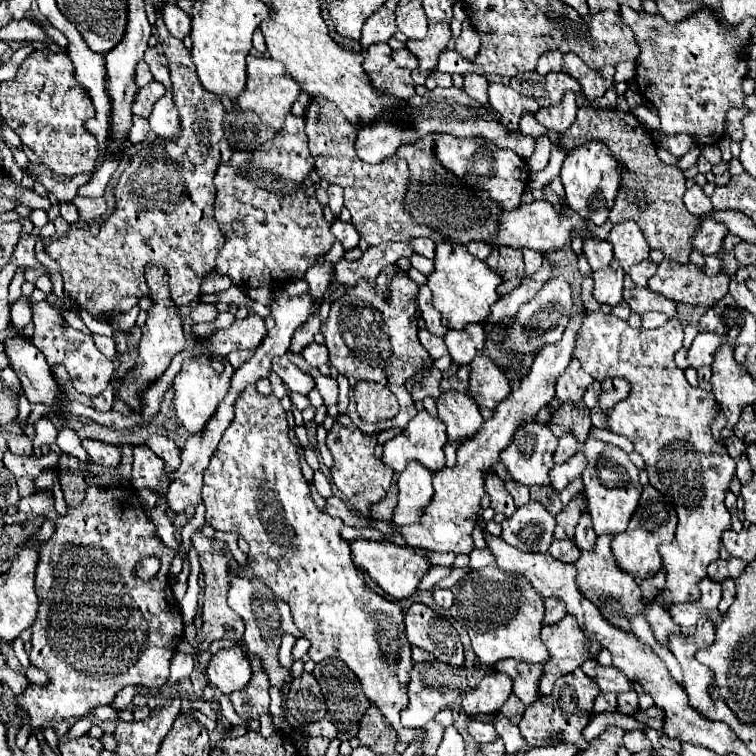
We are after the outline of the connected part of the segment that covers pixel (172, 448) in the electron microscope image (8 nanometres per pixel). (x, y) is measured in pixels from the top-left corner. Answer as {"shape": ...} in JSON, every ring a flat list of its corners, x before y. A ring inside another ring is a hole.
{"shape":[[150,435,144,441,162,461,164,461,164,471,166,475,172,475,178,465,180,465,180,449,176,447,176,443,164,435]]}

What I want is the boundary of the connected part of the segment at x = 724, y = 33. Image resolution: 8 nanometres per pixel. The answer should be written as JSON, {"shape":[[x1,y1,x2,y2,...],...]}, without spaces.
{"shape":[[630,7,620,9,622,19,636,33,640,57,636,61,636,83,660,115,660,133,686,133,698,145,712,145,724,135,726,111,740,107,744,93,742,81,748,75,748,49,752,19,728,31,716,25,710,11,698,11,692,19,676,25,664,23,662,15,636,13]]}

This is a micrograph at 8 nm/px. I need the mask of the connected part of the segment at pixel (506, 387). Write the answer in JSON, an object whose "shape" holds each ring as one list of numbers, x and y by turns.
{"shape":[[486,353,476,355,470,363,470,395,472,399,486,409,494,409,500,401,510,397,512,385,504,373,488,359]]}

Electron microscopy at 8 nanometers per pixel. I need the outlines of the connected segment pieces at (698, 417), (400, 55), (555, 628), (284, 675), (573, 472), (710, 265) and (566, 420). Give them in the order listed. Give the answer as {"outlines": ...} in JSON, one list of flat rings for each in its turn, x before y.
{"outlines":[[[598,311,584,315,574,347,576,359,592,377,624,377,626,381,630,381,630,397,626,397,626,401,618,401,612,407,612,411,608,413,608,429,628,437,634,443,634,449,642,455,646,463,650,485,658,489,678,511,678,529,674,541,660,545,658,549,662,555,662,565,668,573,662,593,662,601,666,603,700,599,698,581,706,577,706,567,718,559,722,533,732,527,730,511,724,505,724,497,736,471,736,463,732,457,728,457,726,447,722,443,716,443,710,433,710,423,716,415,714,395,700,387,688,385,684,371,678,369,674,363,674,353,682,347,682,339,684,333,678,319,670,319,666,325,648,331,642,327,632,329,626,321,616,319,616,315,604,315,602,311]],[[400,49,400,51,394,51,394,59,400,67,408,67,410,71,414,71,418,67,418,59,414,53,410,53,408,49]],[[566,615,554,625,544,625,542,639,552,659,544,665,544,675,540,679,540,695,548,695,558,677,572,673,588,659,596,659,598,651,602,649,596,639,586,639,574,615]],[[234,577,230,581,230,591,228,591,228,605,244,619,244,625,246,625,246,631,244,631,244,649,252,655,260,655,262,657,262,663,264,663,264,669,270,677,270,683,276,685,278,689,284,685,286,679,290,679,290,673,284,671,276,659,276,651,280,647,280,639,282,635,286,633,292,633,296,639,302,637,300,629,294,625,292,621,292,615,290,615,290,607,288,603,284,603,282,599,274,597,272,589,260,579,246,579,246,577]],[[576,453,568,463,554,465,552,469,552,485,556,491,562,491,574,477,578,477,586,467,584,453]],[[706,255,706,267,704,267,704,273,706,275,718,275,724,267,724,261,720,255]],[[584,401,562,403,560,411,556,411,556,415,552,415,552,421,550,421,550,429,556,437,562,437,564,433,572,433,580,445,588,439,590,427,592,427,590,411]]]}

